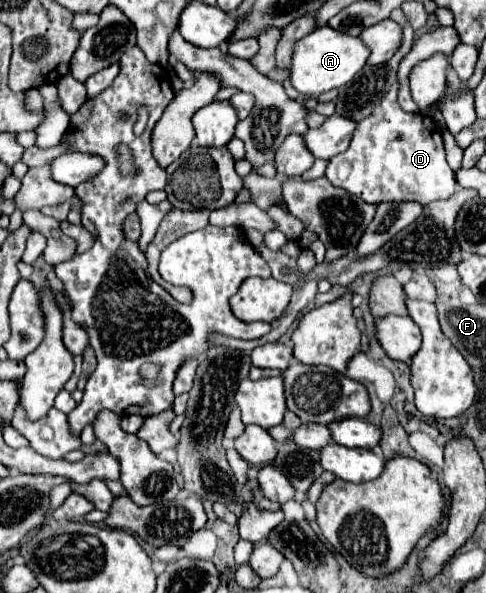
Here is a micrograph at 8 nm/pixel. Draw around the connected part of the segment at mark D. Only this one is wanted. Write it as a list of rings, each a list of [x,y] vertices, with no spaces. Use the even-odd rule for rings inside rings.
[[[399,82],[393,84],[383,102],[361,124],[357,124],[349,148],[329,160],[325,176],[333,186],[345,188],[373,204],[385,200],[417,200],[421,204],[445,200],[455,194],[457,180],[445,160],[441,130],[429,116],[401,110],[397,94]]]

